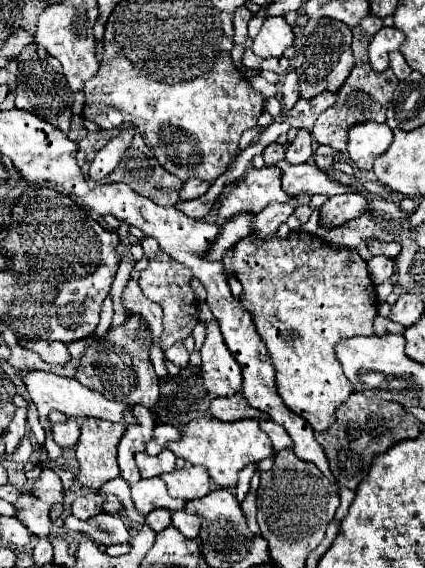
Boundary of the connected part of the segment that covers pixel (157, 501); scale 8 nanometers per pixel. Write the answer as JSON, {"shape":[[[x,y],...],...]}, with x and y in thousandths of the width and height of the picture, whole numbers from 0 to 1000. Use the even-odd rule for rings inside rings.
{"shape":[[[351,842],[327,845],[318,856],[308,856],[308,877],[318,887],[318,898],[341,908],[365,894],[398,894],[402,900],[426,898],[438,882],[421,877],[402,877],[393,870],[393,856],[379,842]]]}

